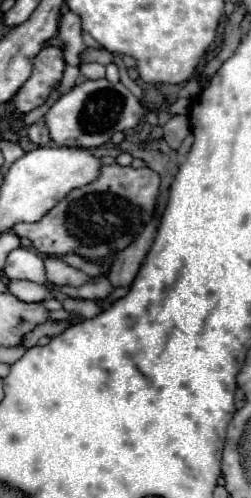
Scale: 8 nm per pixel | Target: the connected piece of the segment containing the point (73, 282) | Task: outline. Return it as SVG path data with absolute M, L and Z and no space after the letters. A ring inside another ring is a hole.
M47 257L45 259L45 271L47 271L49 283L53 283L53 285L81 287L83 283L89 281L89 277L83 271L79 271L79 269L67 265L67 263L63 263L57 257Z

